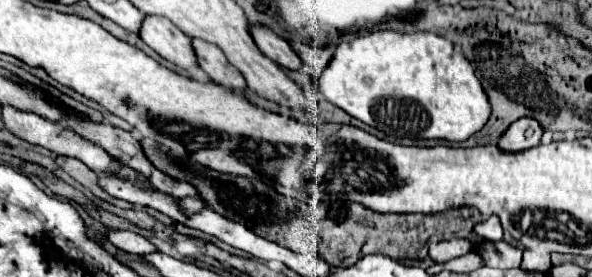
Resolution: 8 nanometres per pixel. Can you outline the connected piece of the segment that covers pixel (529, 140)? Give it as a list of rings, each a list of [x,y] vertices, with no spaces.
[[[518,119],[500,137],[498,147],[502,151],[508,151],[508,153],[518,153],[518,151],[536,147],[542,133],[544,133],[544,129],[538,125],[538,121],[534,121],[534,119]]]

